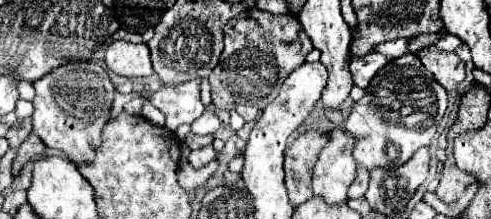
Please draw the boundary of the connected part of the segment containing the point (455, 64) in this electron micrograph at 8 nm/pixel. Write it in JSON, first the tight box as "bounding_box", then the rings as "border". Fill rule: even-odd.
{"bounding_box":[416,47,464,93],"border":[[[426,47],[416,53],[422,65],[432,71],[436,81],[450,93],[464,81],[464,63],[456,53],[442,51],[438,47]]]}

